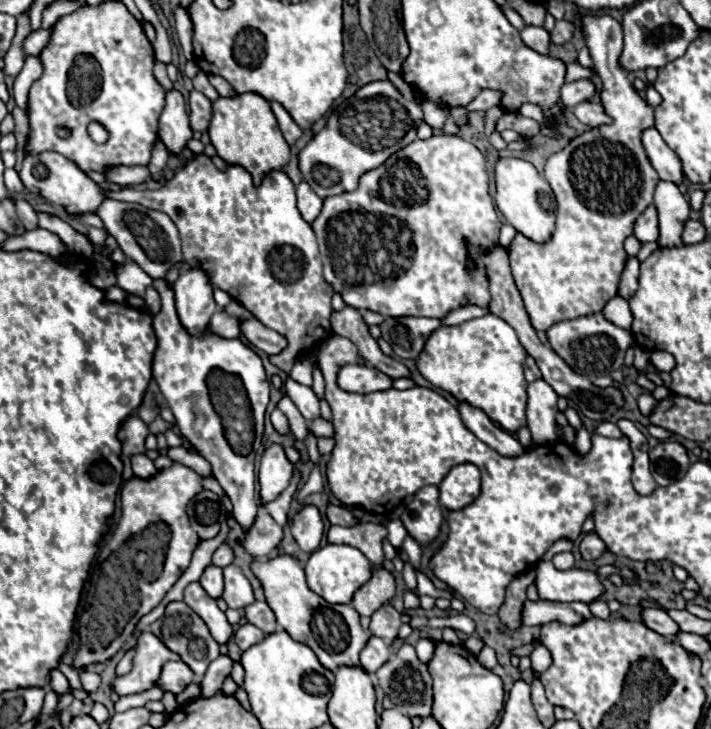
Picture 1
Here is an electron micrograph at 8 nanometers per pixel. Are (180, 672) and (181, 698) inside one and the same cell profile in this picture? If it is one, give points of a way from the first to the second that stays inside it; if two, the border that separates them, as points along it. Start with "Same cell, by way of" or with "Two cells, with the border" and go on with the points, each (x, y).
Two cells, with the border (175, 695), (181, 693), (188, 685), (192, 684), (196, 679)

